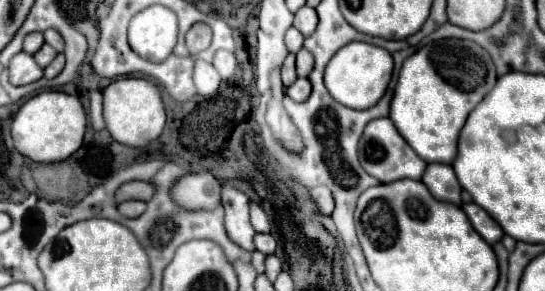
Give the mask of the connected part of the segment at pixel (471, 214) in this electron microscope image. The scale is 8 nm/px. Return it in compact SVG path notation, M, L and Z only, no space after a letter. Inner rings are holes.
M471 202L471 204L463 204L461 208L463 208L463 212L467 214L467 218L471 220L473 228L481 234L481 238L483 238L487 244L495 244L495 242L501 240L501 236L503 236L501 226L499 226L481 206L477 206L477 204Z

